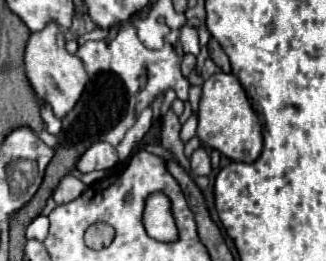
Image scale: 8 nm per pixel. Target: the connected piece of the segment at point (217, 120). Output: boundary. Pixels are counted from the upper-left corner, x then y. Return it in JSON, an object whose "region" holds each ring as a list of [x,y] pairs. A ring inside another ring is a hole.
{"region":[[[216,73],[202,85],[200,109],[198,109],[198,137],[204,145],[220,151],[232,161],[254,163],[262,151],[262,125],[242,89],[240,81],[232,73]]]}

